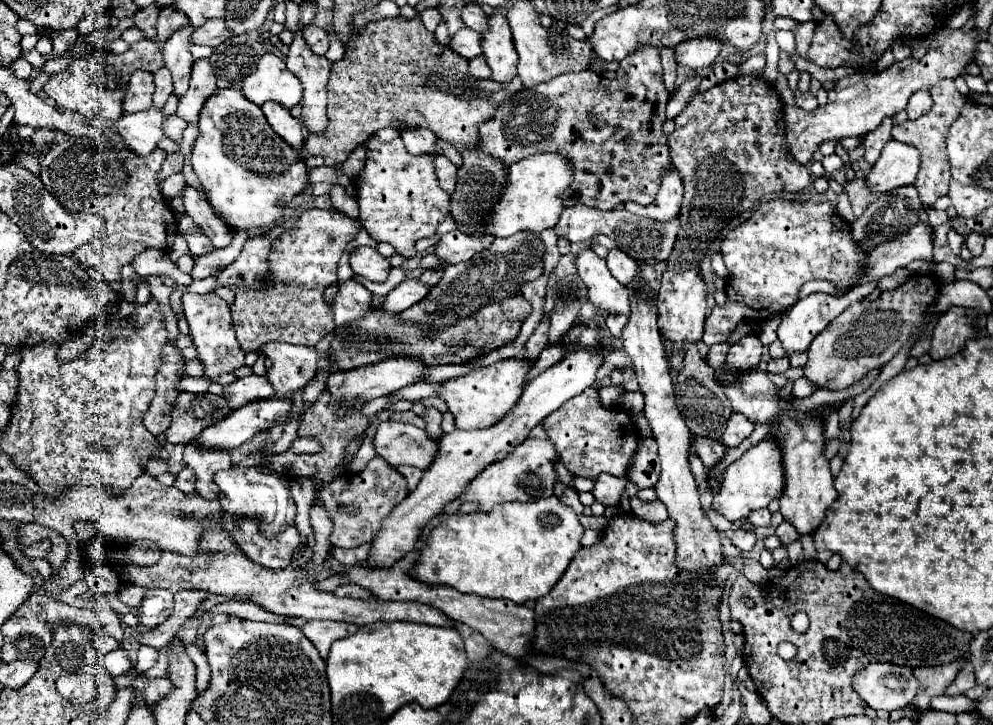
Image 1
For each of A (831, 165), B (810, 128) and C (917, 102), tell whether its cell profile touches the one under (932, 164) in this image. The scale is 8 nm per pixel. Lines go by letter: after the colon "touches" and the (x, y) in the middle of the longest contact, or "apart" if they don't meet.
A: apart
B: touches (941, 80)
C: touches (928, 109)

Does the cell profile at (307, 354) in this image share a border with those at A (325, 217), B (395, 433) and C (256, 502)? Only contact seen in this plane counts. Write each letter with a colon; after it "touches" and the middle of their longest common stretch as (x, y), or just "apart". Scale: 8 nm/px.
A: touches (284, 342)
B: apart
C: apart

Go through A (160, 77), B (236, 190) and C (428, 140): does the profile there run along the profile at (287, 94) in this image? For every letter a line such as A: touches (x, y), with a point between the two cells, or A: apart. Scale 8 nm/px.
A: apart
B: touches (248, 99)
C: apart

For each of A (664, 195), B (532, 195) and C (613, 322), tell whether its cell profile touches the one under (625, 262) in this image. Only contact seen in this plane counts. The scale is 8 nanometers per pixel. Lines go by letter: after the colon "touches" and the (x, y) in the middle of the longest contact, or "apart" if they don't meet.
A: apart
B: apart
C: apart

